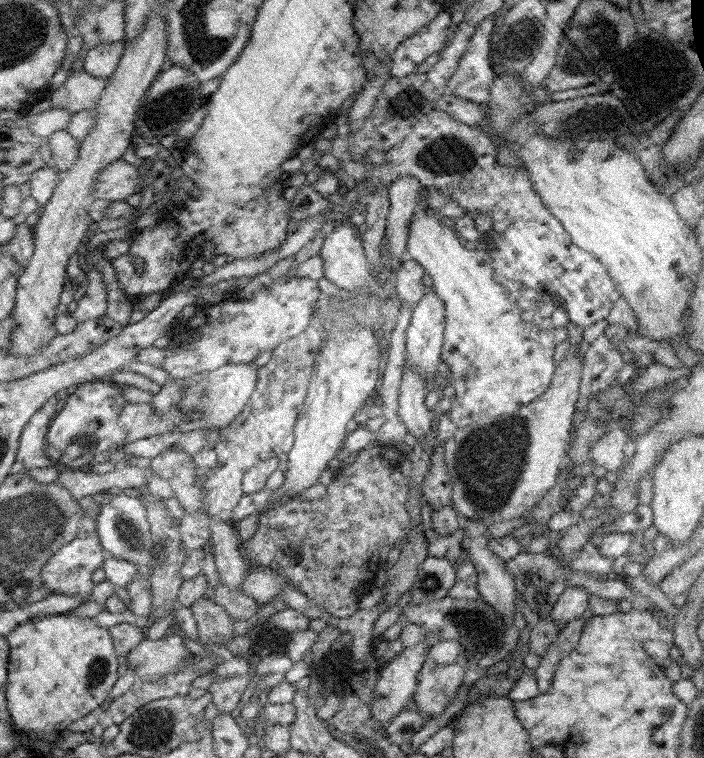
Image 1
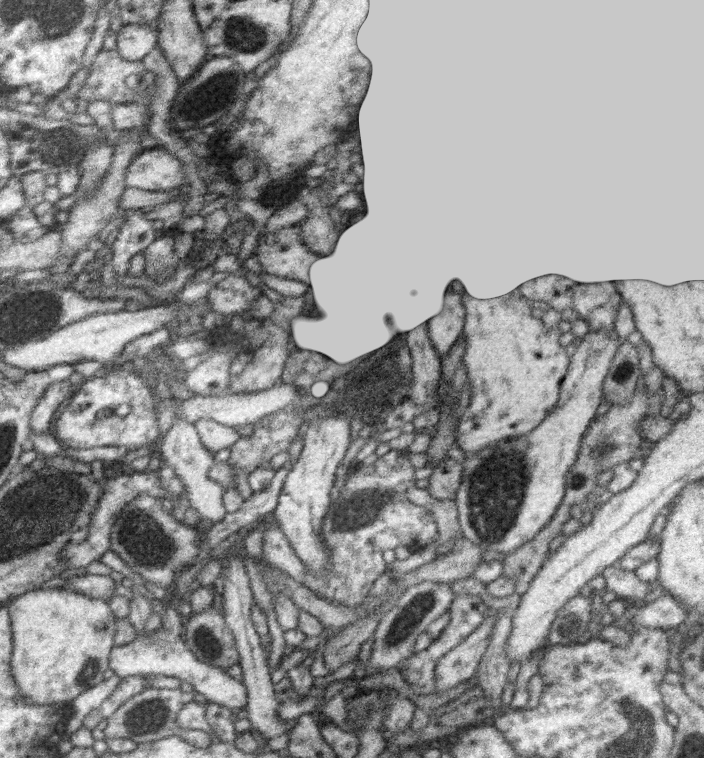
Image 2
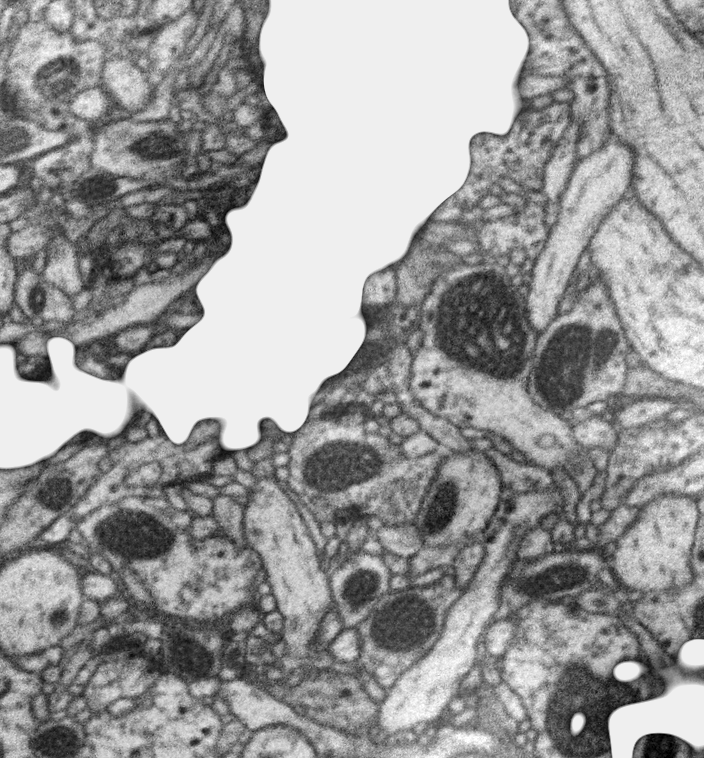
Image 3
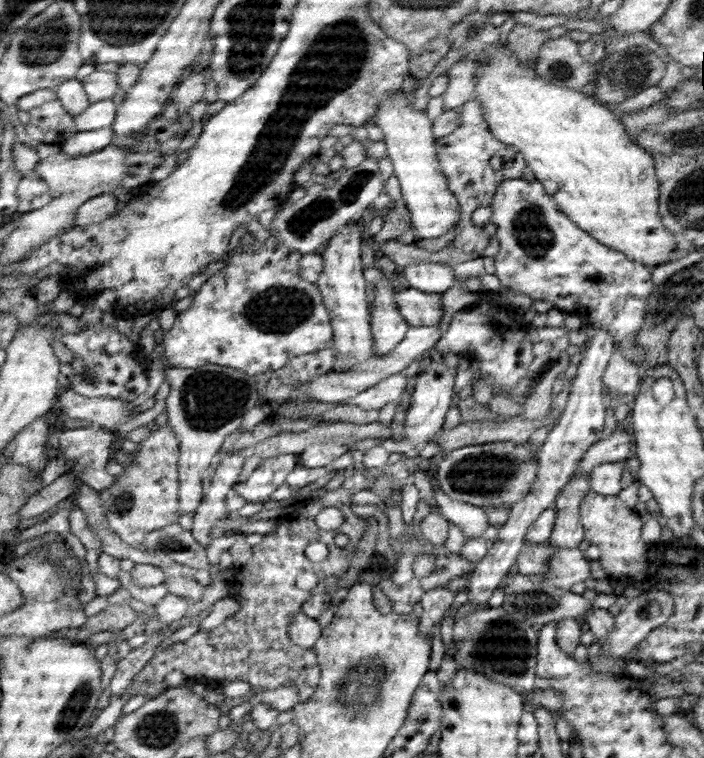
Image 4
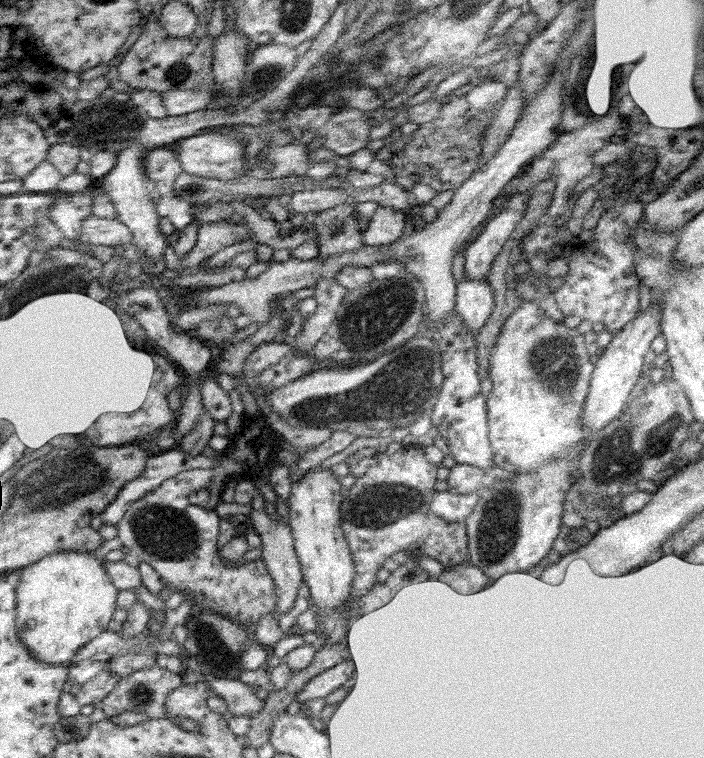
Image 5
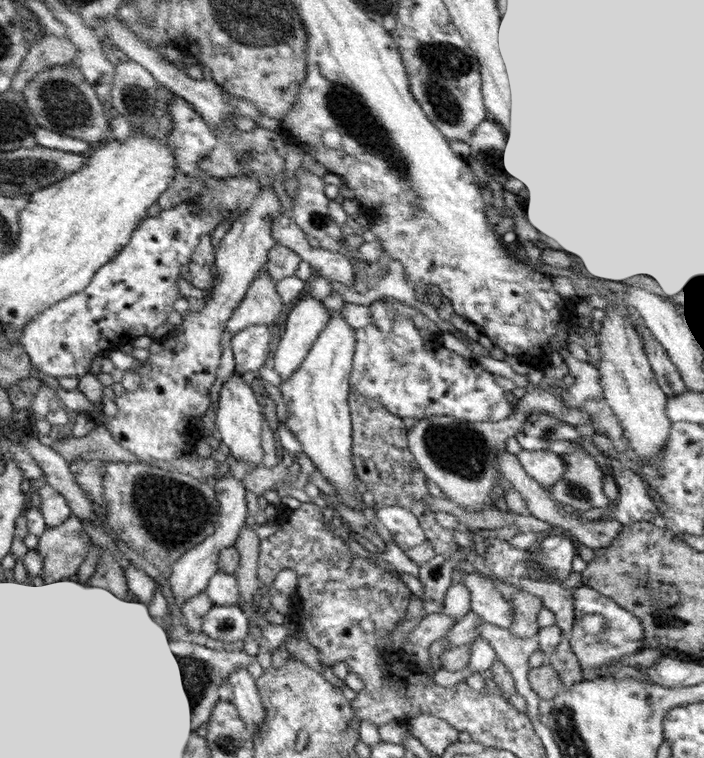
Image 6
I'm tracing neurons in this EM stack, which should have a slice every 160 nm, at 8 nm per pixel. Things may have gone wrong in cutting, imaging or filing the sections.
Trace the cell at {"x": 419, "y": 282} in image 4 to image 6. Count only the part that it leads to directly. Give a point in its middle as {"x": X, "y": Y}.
{"x": 262, "y": 306}

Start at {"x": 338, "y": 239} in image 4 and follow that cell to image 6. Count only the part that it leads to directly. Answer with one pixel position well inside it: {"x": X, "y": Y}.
{"x": 315, "y": 395}

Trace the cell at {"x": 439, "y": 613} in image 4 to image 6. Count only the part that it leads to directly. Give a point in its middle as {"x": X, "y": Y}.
{"x": 238, "y": 689}

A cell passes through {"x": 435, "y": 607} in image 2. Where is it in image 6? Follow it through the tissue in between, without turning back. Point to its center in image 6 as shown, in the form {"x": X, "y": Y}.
{"x": 229, "y": 623}

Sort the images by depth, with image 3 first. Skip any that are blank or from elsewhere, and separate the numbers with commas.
3, 5, 2, 1, 6, 4

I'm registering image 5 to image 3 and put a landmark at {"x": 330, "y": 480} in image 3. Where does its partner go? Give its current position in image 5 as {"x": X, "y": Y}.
{"x": 383, "y": 513}

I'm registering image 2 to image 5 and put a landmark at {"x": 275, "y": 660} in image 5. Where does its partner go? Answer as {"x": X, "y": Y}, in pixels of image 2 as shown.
{"x": 279, "y": 666}

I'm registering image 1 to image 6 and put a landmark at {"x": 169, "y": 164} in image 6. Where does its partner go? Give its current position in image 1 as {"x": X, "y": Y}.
{"x": 487, "y": 111}

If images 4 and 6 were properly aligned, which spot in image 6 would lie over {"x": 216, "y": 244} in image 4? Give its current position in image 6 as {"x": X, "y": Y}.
{"x": 463, "y": 296}

